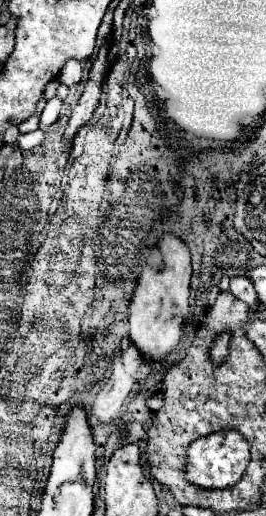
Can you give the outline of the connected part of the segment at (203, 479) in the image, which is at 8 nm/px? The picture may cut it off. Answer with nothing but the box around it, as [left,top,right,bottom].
[187,429,249,489]

